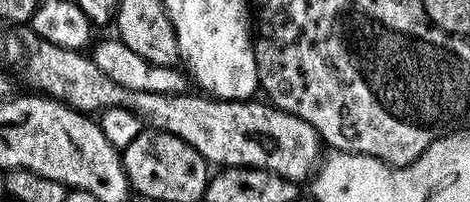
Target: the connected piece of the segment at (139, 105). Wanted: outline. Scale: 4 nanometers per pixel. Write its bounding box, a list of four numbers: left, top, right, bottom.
[25,32,323,184]

